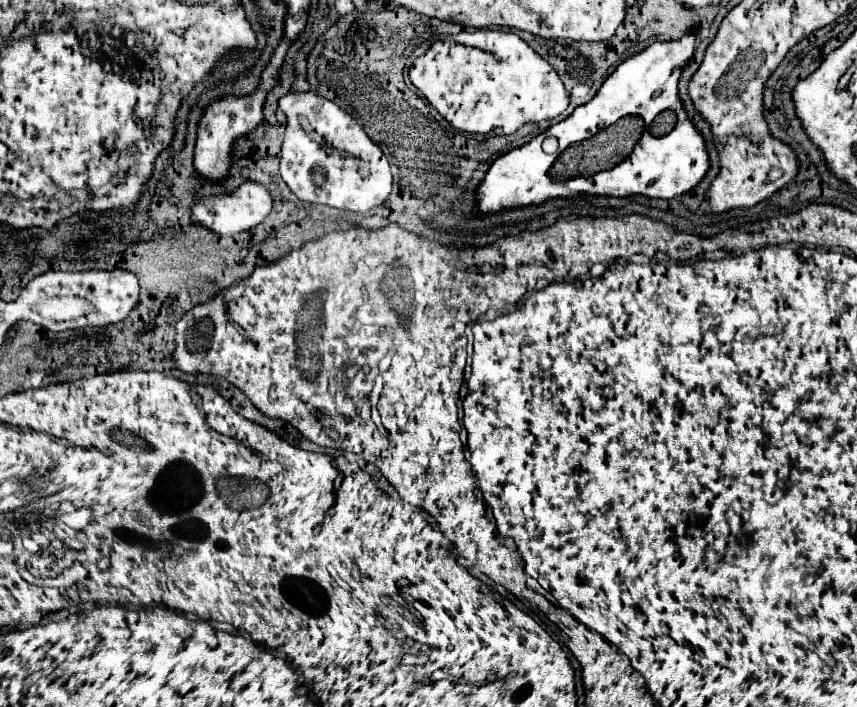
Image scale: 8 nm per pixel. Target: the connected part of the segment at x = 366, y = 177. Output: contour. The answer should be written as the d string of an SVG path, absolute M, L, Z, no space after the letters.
M288 92L278 104L288 116L280 174L296 198L352 212L368 212L388 198L394 180L388 156L350 114L312 92Z

